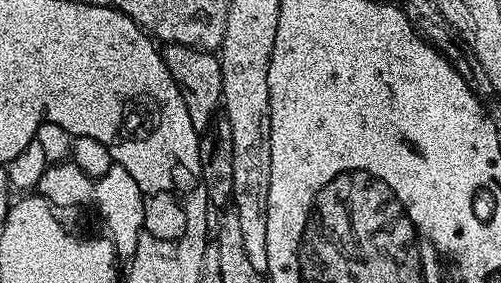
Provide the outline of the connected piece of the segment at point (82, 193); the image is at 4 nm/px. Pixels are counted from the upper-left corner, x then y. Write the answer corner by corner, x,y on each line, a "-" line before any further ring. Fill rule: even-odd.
72,161
50,164
44,171
39,183
35,188
40,197
48,200
54,208
60,207
95,207
98,209
105,225
108,229
107,235
111,239
114,247
118,249
135,249
138,245
138,237
141,235
141,230
145,226
145,197
135,179
124,167
117,164
112,164
109,171
99,178
87,176
75,163

